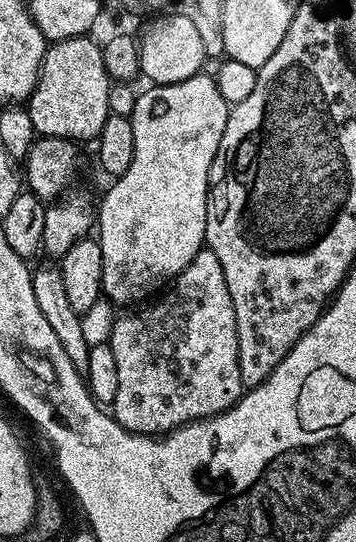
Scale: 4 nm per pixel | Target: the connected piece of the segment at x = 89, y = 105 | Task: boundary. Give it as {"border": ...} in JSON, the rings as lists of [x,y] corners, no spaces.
{"border":[[[93,37],[58,39],[45,48],[41,75],[27,100],[31,125],[38,136],[54,135],[60,139],[96,140],[103,121],[111,114],[109,87],[111,80],[103,65],[103,53]]]}

